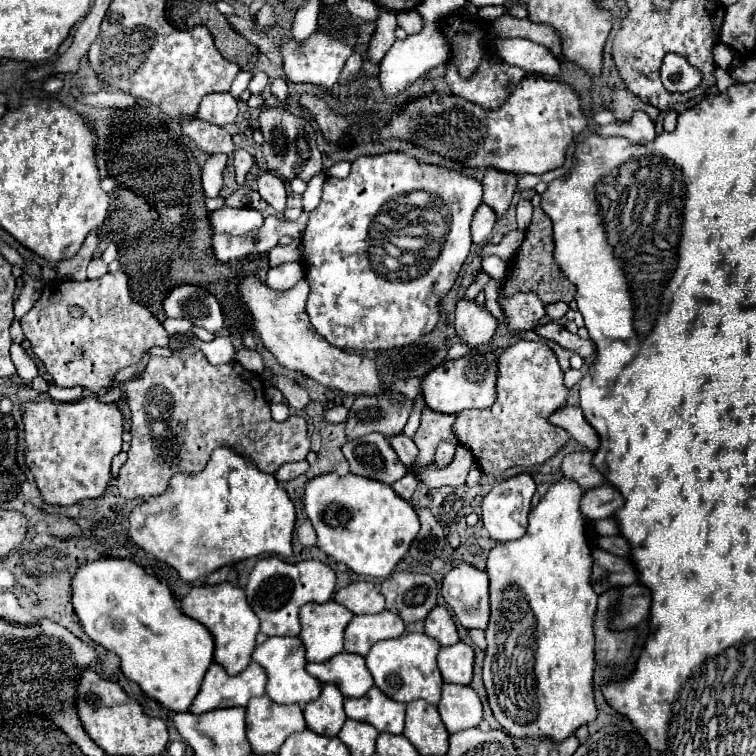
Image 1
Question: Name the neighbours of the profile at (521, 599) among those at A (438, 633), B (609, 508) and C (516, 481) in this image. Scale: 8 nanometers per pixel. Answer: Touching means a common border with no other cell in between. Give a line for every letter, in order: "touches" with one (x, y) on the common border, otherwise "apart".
A: apart
B: touches (579, 508)
C: touches (523, 534)

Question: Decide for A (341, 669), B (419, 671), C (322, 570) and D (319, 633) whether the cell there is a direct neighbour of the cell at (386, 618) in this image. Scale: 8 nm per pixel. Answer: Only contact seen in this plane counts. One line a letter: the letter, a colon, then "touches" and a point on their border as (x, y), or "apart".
A: touches (353, 653)
B: touches (384, 639)
C: apart
D: touches (344, 631)

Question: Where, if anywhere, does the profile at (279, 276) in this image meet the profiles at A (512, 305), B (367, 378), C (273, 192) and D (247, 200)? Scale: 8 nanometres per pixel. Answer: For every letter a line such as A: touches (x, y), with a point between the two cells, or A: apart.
A: apart
B: touches (282, 290)
C: apart
D: apart

